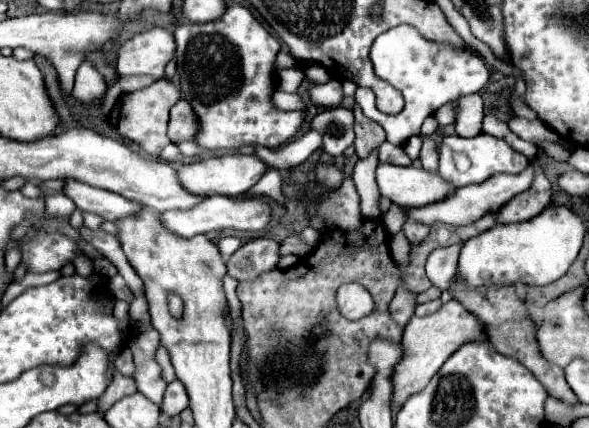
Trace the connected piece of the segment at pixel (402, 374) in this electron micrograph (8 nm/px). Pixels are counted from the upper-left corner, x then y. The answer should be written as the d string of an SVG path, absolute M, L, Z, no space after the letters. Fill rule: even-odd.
M457 299L443 303L438 311L427 317L413 316L403 331L403 345L411 347L403 347L405 355L401 363L393 367L391 373L391 403L403 405L409 399L409 395L421 391L429 383L429 379L439 371L445 359L461 345L473 339L483 339L483 327L469 311L465 311L465 307ZM423 329L429 329L431 333L425 335L427 331Z

